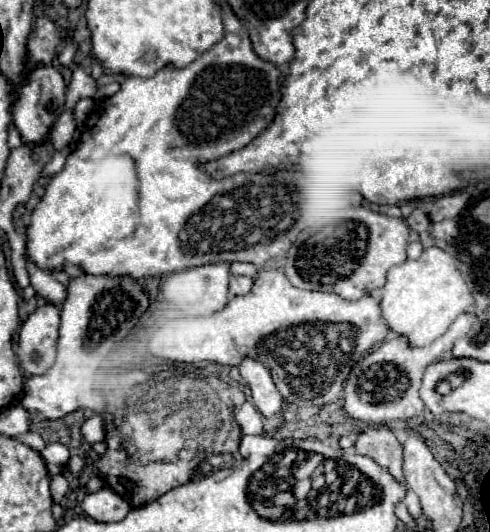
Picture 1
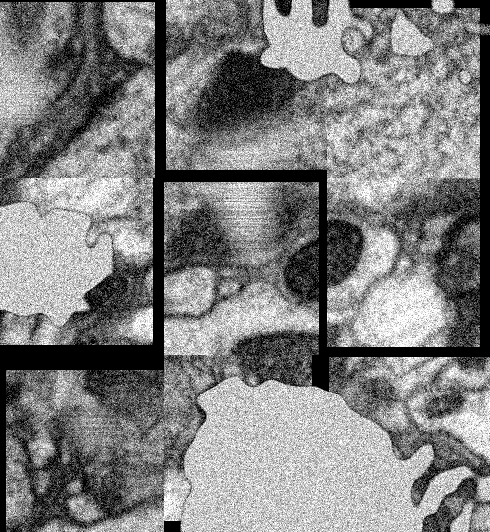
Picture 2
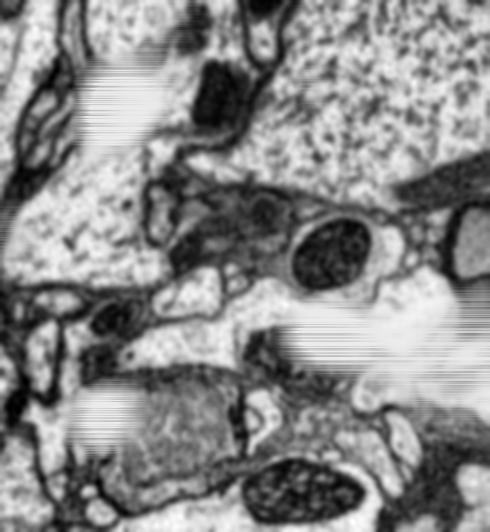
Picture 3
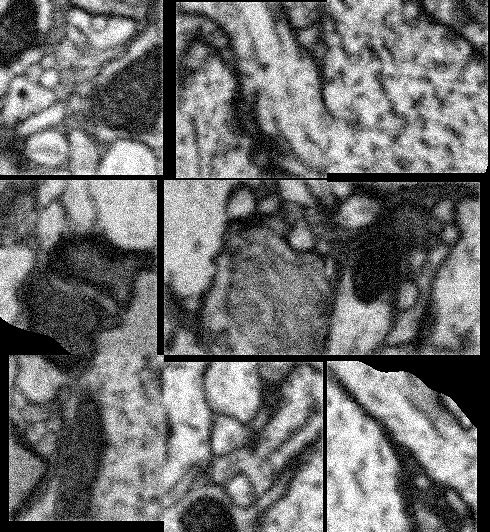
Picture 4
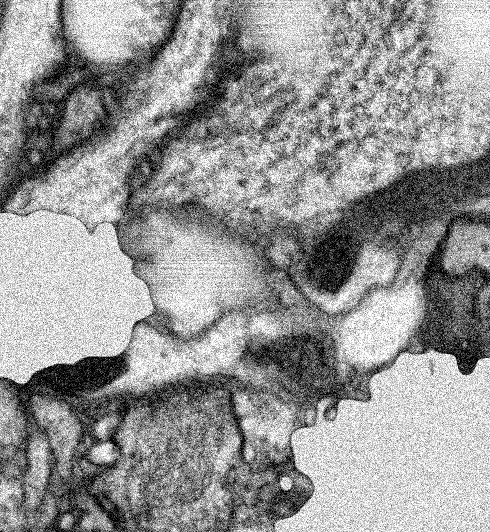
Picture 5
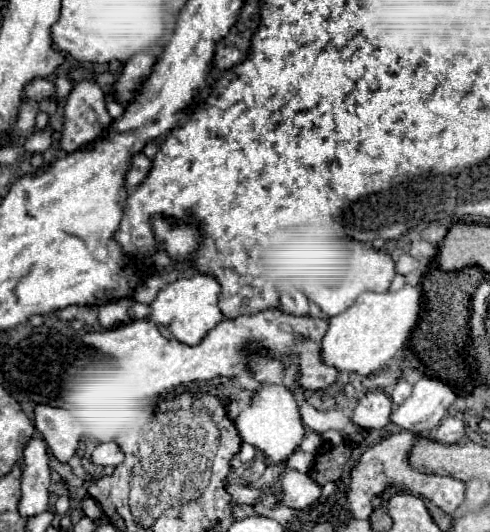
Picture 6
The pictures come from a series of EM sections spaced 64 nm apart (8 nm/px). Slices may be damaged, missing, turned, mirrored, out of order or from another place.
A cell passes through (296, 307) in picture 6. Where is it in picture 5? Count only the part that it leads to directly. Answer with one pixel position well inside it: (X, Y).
(280, 285)

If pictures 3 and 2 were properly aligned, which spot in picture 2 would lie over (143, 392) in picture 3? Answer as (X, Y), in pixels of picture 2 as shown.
(136, 396)

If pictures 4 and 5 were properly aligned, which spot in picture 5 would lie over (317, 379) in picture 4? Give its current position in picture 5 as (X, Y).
(148, 228)

